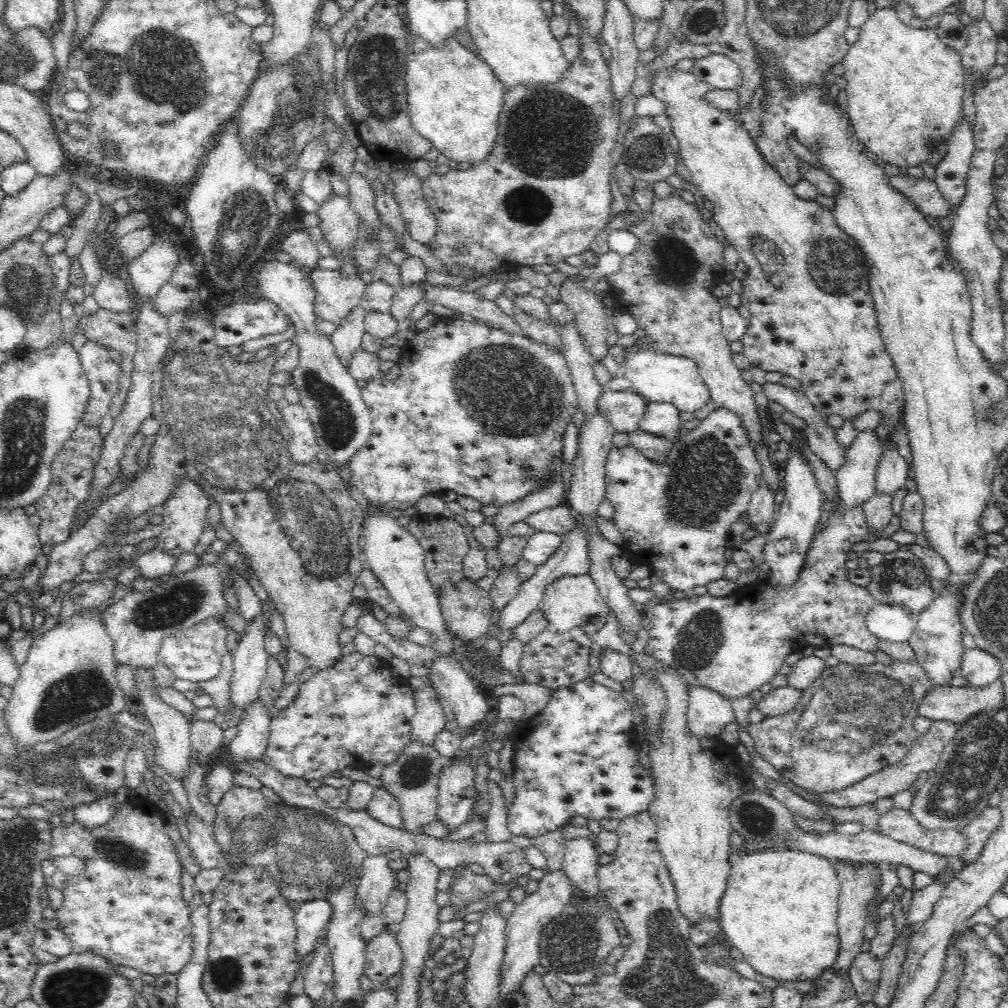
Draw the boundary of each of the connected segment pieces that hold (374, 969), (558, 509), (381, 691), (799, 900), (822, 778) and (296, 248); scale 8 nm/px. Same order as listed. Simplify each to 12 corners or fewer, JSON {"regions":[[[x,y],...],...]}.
{"regions":[[[396,932],[368,940],[365,974],[386,982],[401,970]],[[567,504],[523,520],[540,532],[564,535],[575,527]],[[350,655],[299,685],[263,762],[320,780],[390,765],[414,697]],[[744,854],[719,924],[742,960],[811,982],[839,952],[832,861]],[[840,661],[754,755],[822,800],[900,763],[931,680]],[[305,229],[293,230],[281,250],[312,271],[321,258]]]}

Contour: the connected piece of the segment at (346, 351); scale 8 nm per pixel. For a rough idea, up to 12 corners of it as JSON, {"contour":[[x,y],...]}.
{"contour":[[358,307],[329,336],[334,353],[348,371],[362,350],[366,314]]}

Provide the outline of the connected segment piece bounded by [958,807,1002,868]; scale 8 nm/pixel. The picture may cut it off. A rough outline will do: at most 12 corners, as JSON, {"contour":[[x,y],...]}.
{"contour":[[986,808],[962,828],[962,868],[981,854],[1001,824],[999,808]]}

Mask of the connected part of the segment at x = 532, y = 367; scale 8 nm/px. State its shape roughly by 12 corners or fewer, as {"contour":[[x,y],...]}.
{"contour":[[442,318],[361,389],[371,506],[551,481],[564,356]]}

